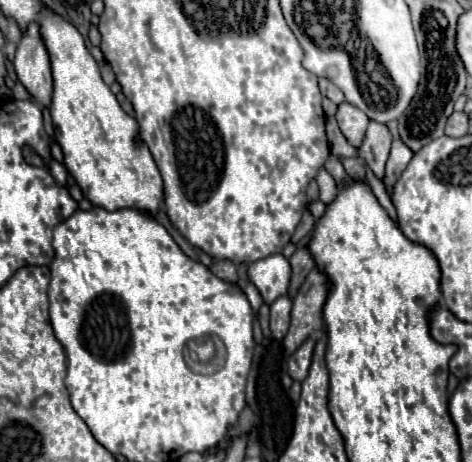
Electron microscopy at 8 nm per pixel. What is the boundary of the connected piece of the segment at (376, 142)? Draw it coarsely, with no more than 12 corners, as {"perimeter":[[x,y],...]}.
{"perimeter":[[370,122],[358,156],[382,178],[392,136]]}

